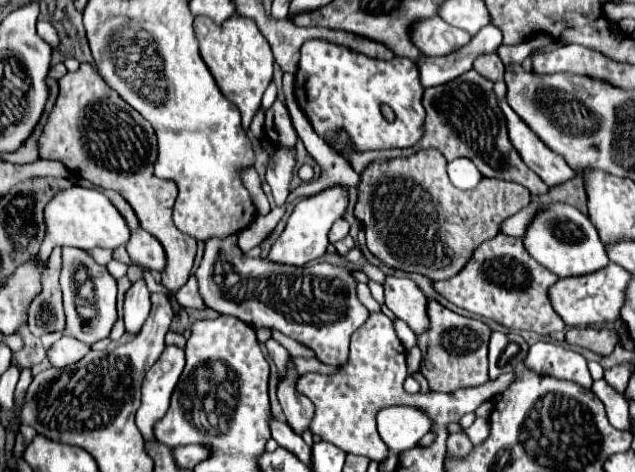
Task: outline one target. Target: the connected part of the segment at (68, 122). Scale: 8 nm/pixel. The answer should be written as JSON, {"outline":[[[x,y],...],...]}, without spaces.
{"outline":[[[87,63],[75,73],[67,73],[59,79],[59,97],[49,115],[45,131],[39,139],[39,153],[43,159],[57,159],[65,163],[69,171],[91,181],[103,189],[115,189],[135,209],[141,227],[157,237],[167,253],[167,267],[163,275],[163,287],[171,293],[175,315],[185,307],[179,305],[175,293],[187,283],[197,241],[183,235],[171,219],[171,209],[177,197],[175,181],[159,179],[153,175],[157,137],[147,119],[143,119],[133,107],[129,107]]]}

